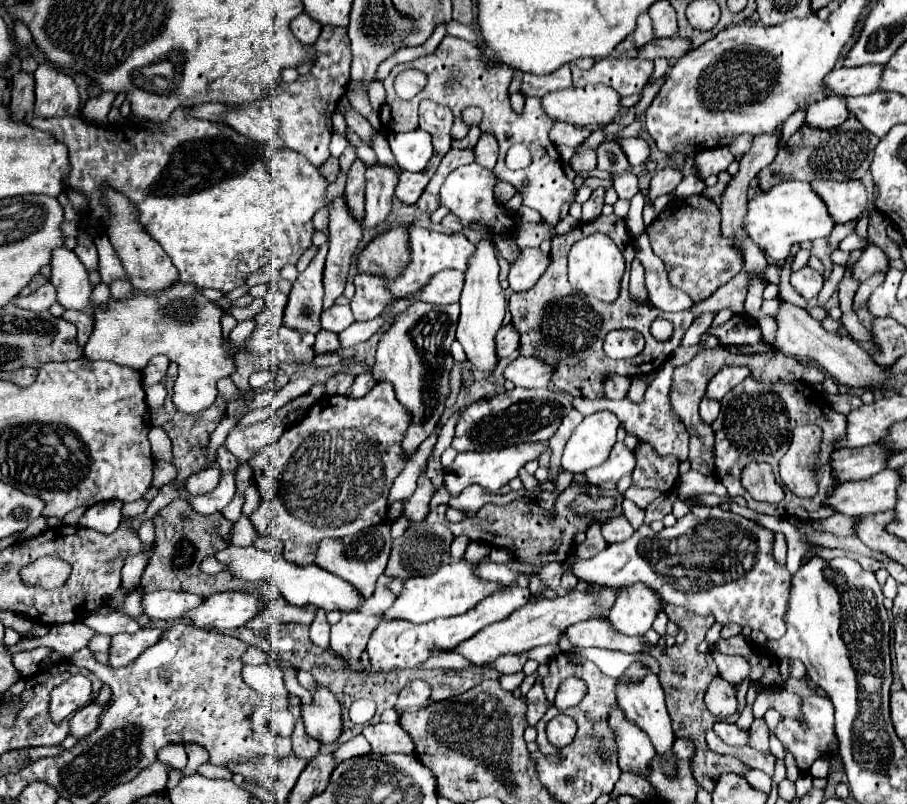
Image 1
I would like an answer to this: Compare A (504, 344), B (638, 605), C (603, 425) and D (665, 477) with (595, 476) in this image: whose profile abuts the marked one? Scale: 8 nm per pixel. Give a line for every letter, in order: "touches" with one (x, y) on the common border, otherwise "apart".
A: apart
B: apart
C: touches (603, 462)
D: touches (635, 464)

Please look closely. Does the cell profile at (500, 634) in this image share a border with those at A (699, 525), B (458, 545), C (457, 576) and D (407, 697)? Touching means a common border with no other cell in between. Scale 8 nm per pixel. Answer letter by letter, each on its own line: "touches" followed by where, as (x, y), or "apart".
A: touches (609, 587)
B: apart
C: apart
D: apart

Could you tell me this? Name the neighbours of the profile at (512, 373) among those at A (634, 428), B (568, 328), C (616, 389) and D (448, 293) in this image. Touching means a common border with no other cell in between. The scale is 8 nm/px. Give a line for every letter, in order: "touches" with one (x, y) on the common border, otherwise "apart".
A: apart
B: touches (543, 361)
C: apart
D: apart

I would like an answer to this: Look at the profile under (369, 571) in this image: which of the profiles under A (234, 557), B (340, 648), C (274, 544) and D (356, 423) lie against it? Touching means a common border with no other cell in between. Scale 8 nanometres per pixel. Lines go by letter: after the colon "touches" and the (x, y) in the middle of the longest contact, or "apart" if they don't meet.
A: touches (341, 579)
B: touches (375, 588)
C: apart
D: touches (341, 536)

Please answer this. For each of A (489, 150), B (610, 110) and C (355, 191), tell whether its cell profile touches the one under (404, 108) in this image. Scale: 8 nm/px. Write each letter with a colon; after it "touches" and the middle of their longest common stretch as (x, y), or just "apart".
A: touches (497, 147)
B: touches (545, 111)
C: apart

